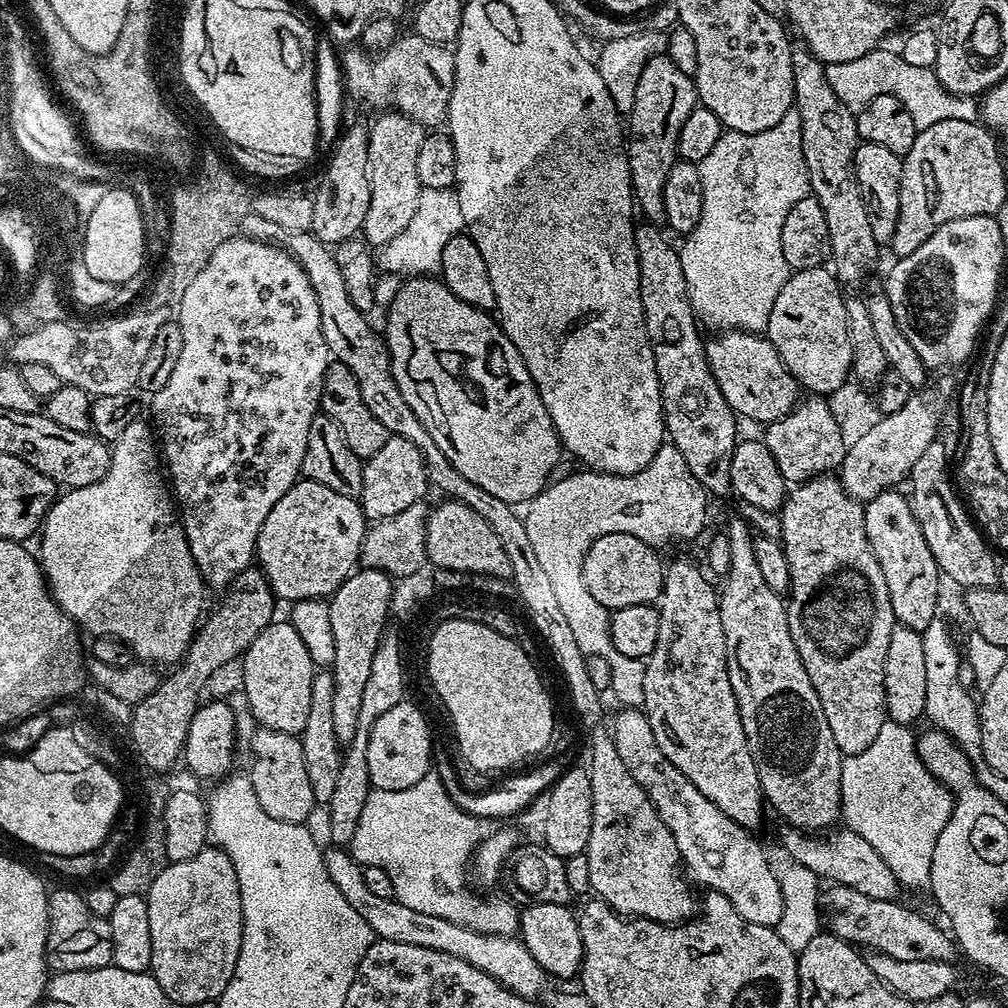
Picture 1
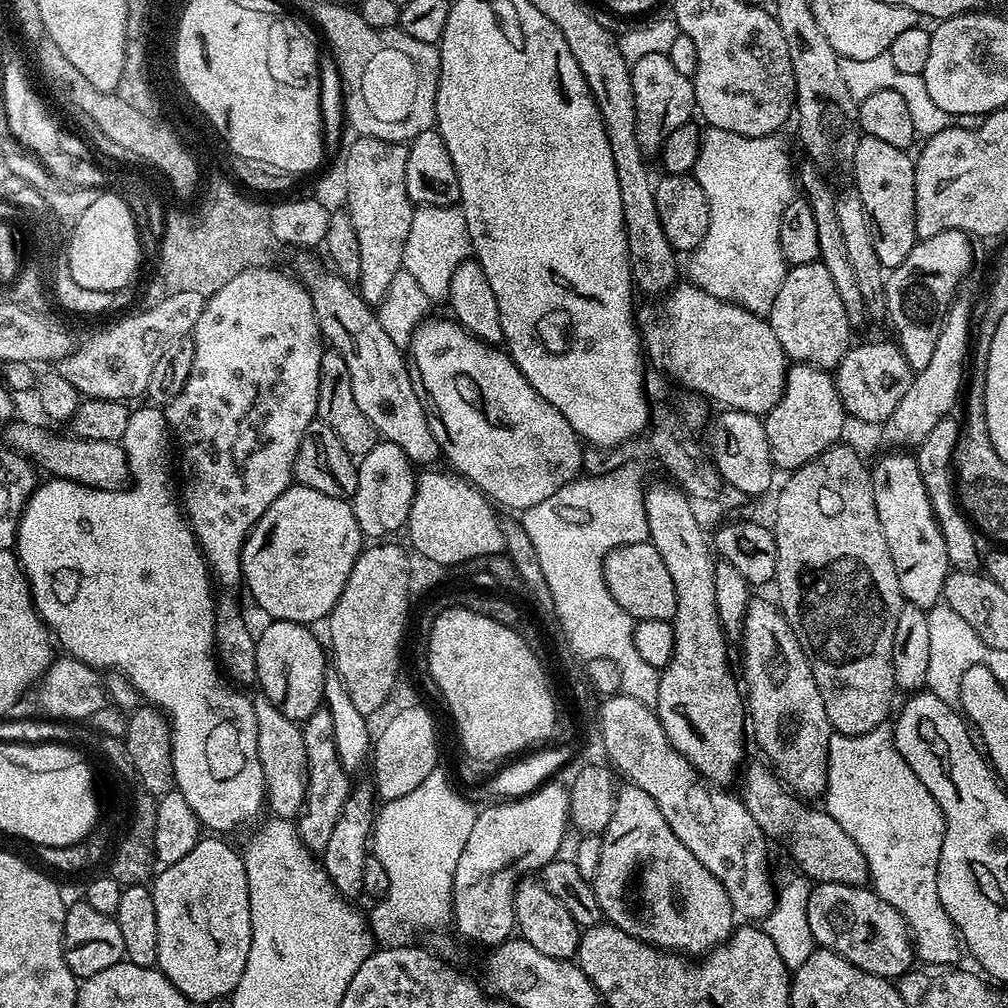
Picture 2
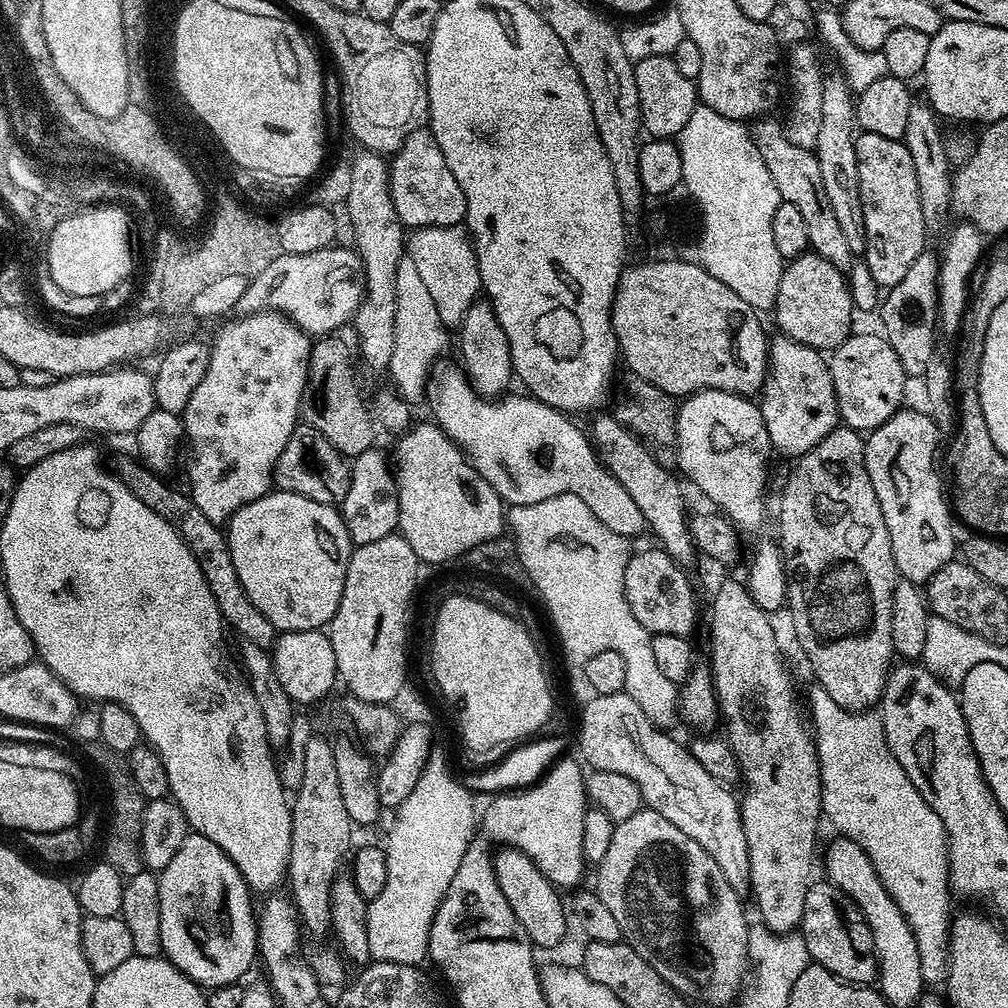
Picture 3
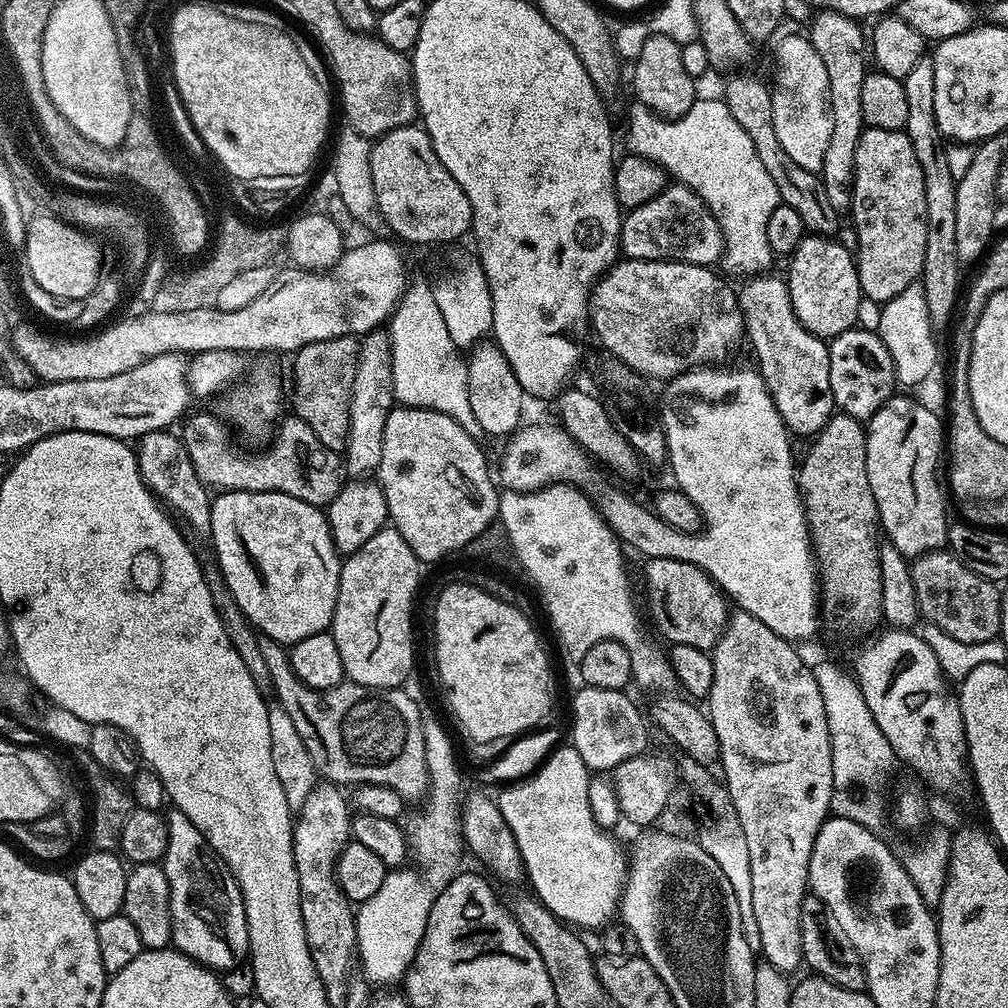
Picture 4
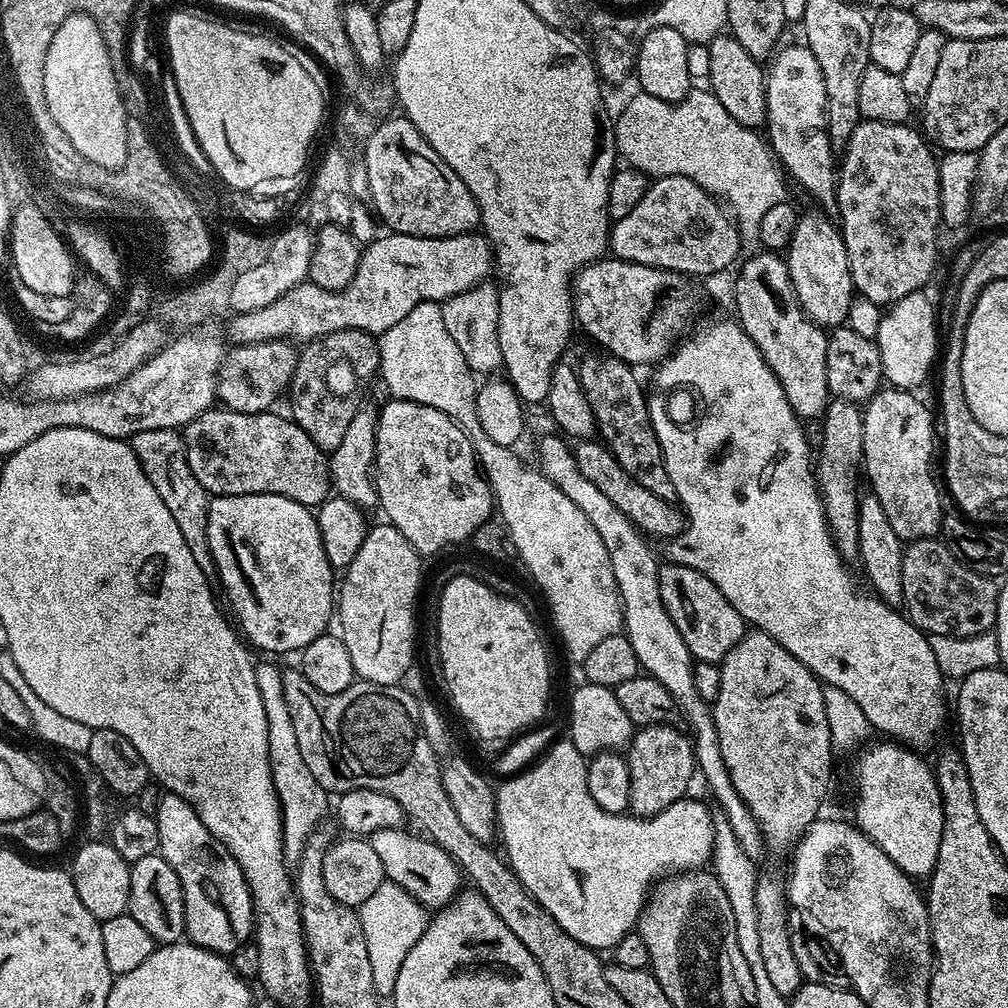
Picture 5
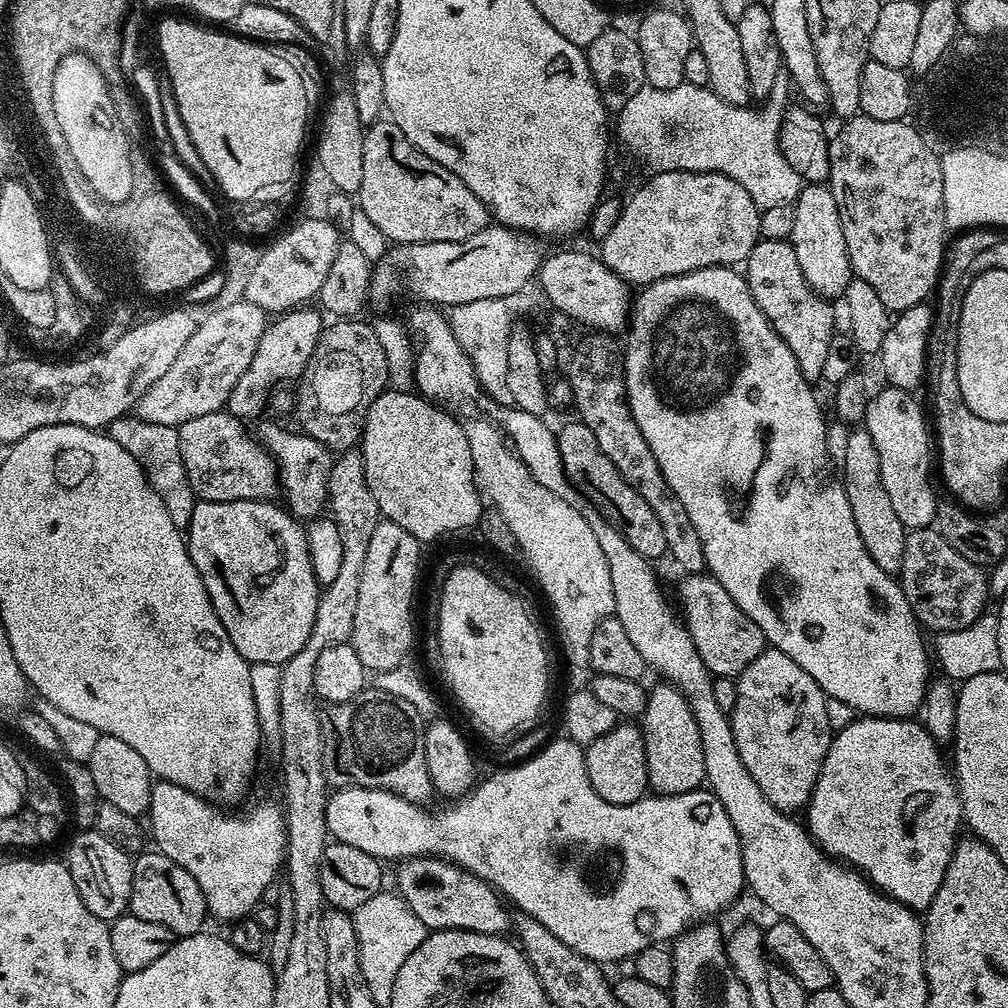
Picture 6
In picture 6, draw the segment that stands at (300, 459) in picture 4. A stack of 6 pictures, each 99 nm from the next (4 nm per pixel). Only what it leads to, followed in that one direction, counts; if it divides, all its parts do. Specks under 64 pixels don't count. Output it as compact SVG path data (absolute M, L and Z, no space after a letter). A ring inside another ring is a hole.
M227 410L202 414L198 418L190 418L179 425L180 449L182 462L186 466L186 478L190 478L190 486L195 490L200 500L214 502L234 502L235 500L272 500L275 492L281 491L278 462L272 453L264 447L255 435L247 432L245 421L239 416L233 416Z

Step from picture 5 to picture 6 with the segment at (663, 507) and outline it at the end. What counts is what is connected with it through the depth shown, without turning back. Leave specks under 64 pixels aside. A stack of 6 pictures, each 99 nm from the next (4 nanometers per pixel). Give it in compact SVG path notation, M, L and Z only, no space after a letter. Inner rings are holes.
M579 422L568 424L556 432L556 441L558 454L562 454L562 466L566 470L568 479L605 517L614 521L626 538L626 542L630 542L630 546L634 546L638 554L642 554L650 561L659 561L659 556L663 557L668 551L666 534L662 534L662 522L658 520L654 510L646 506L646 498L642 498L642 494L638 494L638 490L634 490L634 486L630 486L630 482L626 482L626 478L618 474L614 462L610 462L610 458L602 454L590 426Z

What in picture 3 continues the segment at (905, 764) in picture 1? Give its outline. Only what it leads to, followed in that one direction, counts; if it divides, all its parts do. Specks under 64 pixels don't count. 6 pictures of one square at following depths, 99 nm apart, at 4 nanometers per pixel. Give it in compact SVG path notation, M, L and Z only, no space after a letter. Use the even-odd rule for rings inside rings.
M811 683L808 690L808 712L812 723L812 732L816 741L816 753L819 758L820 766L820 784L822 788L821 811L825 819L830 820L831 824L839 831L845 839L850 839L866 850L867 856L874 864L874 868L878 872L878 876L882 879L883 885L893 898L895 904L903 912L911 932L915 936L915 942L918 945L919 961L922 963L922 976L925 983L932 982L943 983L948 977L949 964L949 934L951 932L952 918L954 915L954 907L952 908L952 900L954 901L951 884L948 880L949 858L948 858L948 835L945 834L945 826L938 814L935 814L933 808L922 798L922 794L918 793L917 787L910 782L910 778L906 775L906 770L902 769L902 764L895 758L893 751L890 750L889 743L886 742L884 722L881 717L874 712L852 712L839 706L834 698L830 697L825 688L817 683Z

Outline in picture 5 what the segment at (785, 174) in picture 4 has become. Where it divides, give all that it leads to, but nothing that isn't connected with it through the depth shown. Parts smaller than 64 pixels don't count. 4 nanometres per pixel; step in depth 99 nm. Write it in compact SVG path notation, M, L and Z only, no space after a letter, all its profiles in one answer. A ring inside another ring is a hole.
M731 34L713 36L707 46L710 50L710 74L706 84L712 95L718 98L718 102L722 102L730 118L747 128L759 129L767 118L766 72L761 61L750 58L750 54L742 50Z

